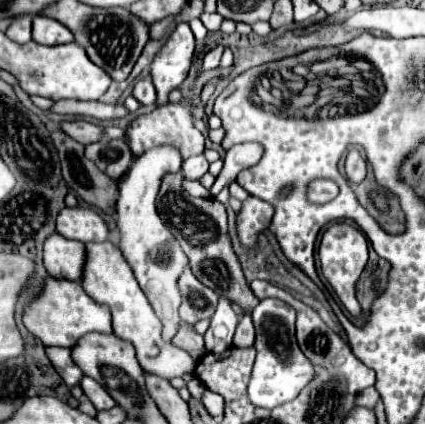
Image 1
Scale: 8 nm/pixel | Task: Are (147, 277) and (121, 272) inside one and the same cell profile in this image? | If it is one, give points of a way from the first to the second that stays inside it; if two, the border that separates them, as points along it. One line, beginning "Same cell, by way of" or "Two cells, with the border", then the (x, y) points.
Two cells, with the border (117, 244), (125, 260), (131, 266), (134, 277), (137, 279), (141, 290), (145, 293), (149, 304), (151, 304), (155, 314), (162, 322), (162, 330)

